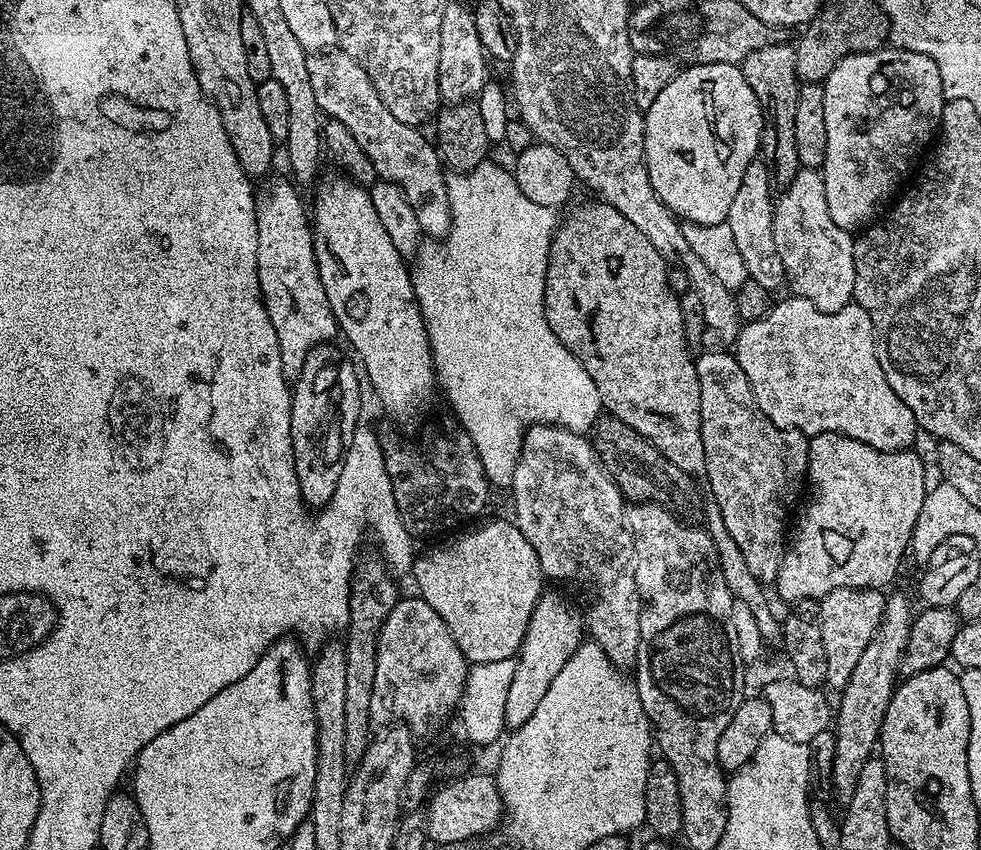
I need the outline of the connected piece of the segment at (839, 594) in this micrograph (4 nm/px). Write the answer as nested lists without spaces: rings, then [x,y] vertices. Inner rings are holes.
[[[839,588],[830,590],[818,602],[820,605],[820,625],[822,626],[822,646],[826,646],[827,687],[842,690],[858,666],[858,658],[866,651],[866,646],[874,638],[884,613],[885,593],[878,588]]]

